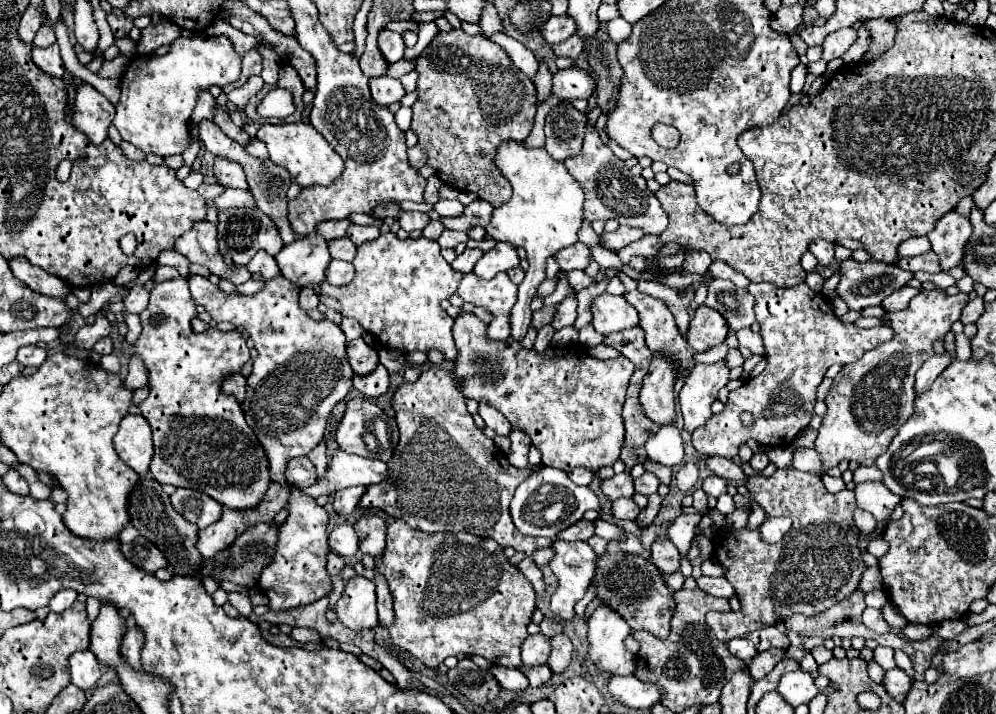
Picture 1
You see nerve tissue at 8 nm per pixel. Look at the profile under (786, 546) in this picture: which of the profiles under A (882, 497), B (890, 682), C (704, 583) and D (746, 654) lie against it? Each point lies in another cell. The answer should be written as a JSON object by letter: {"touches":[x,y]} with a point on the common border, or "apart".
{"A":{"touches":[854,498]},"B":"apart","C":{"touches":[729,583]},"D":{"touches":[736,637]}}

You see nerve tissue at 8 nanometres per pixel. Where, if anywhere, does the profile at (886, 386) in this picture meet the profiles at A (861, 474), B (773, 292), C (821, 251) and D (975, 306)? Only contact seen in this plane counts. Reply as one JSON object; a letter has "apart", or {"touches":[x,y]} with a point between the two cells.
{"A":{"touches":[867,466]},"B":{"touches":[874,347]},"C":"apart","D":{"touches":[962,309]}}

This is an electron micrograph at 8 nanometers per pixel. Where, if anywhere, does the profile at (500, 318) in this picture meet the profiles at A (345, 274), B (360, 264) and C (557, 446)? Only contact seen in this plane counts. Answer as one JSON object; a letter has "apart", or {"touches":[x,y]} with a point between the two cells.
{"A":"apart","B":{"touches":[459,282]},"C":{"touches":[493,339]}}

